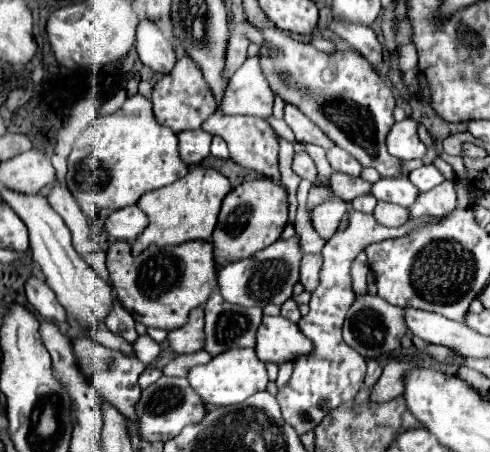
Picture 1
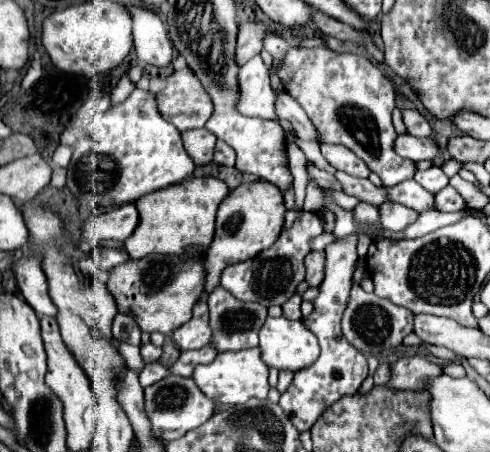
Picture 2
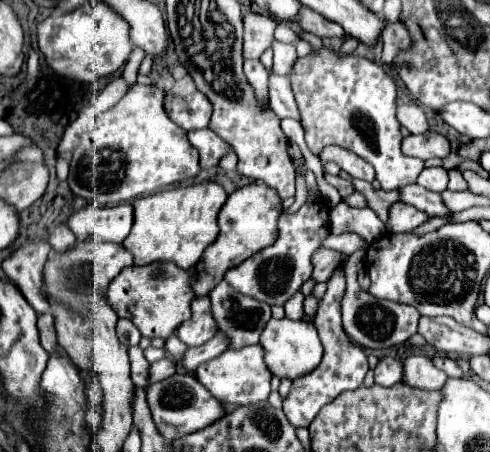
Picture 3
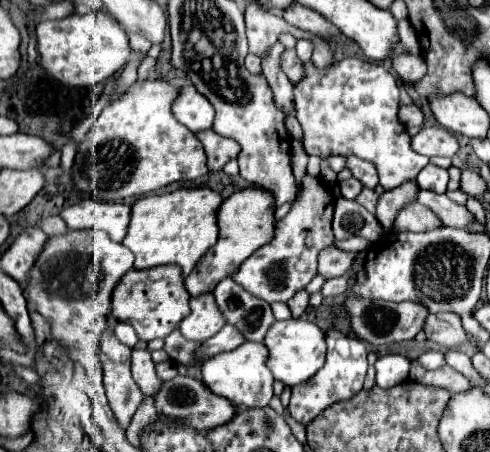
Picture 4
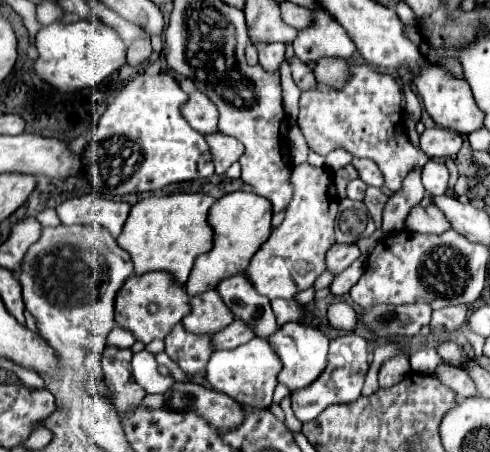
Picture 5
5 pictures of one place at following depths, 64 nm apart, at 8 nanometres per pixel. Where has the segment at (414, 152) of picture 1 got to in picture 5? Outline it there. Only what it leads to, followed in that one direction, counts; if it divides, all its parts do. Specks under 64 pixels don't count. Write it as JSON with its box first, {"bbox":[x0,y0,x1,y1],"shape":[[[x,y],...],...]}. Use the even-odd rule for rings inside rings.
{"bbox":[420,128,462,158],"shape":[[[426,128],[420,134],[420,150],[430,158],[454,158],[462,148],[462,136],[444,128]]]}

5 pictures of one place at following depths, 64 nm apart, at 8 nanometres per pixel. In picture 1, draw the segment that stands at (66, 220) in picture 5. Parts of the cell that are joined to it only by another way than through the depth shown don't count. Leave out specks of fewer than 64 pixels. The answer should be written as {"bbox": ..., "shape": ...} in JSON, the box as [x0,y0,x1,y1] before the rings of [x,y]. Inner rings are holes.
{"bbox":[102,206,148,240],"shape":[[[126,206],[122,210],[112,212],[106,222],[102,224],[102,230],[114,236],[116,240],[136,240],[140,232],[144,232],[144,224],[148,224],[148,218],[144,212],[140,212],[138,206]]]}

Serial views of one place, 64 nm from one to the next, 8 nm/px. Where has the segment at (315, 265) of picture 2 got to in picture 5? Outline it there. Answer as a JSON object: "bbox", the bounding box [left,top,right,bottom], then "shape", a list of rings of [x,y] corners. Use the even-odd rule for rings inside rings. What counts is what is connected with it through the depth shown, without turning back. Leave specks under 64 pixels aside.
{"bbox":[326,244,360,274],"shape":[[[334,244],[334,246],[328,250],[328,256],[326,256],[326,270],[332,272],[332,274],[340,274],[340,272],[346,270],[358,256],[360,256],[358,246],[352,246],[352,244]]]}

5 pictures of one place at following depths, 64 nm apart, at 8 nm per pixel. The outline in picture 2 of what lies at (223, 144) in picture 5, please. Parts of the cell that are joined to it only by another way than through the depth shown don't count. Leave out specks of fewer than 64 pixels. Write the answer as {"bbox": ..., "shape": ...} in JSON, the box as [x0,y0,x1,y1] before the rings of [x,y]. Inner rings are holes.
{"bbox":[182,128,216,166],"shape":[[[206,128],[188,130],[182,134],[182,144],[184,144],[188,156],[192,156],[196,166],[204,166],[204,164],[212,162],[214,142],[216,142],[216,136],[212,136],[212,132],[208,132]]]}

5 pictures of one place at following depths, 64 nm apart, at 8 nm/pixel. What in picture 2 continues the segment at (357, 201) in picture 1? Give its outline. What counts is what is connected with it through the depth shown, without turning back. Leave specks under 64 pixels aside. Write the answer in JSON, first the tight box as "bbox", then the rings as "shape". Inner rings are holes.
{"bbox":[354,202,380,224],"shape":[[[358,202],[354,208],[354,220],[366,222],[366,224],[380,224],[378,222],[378,208],[368,202]]]}

